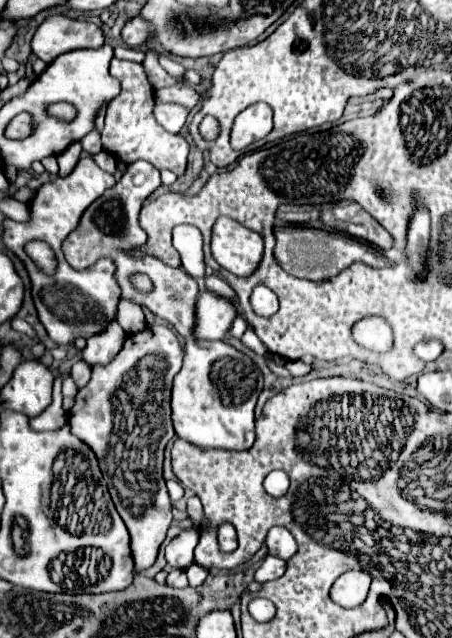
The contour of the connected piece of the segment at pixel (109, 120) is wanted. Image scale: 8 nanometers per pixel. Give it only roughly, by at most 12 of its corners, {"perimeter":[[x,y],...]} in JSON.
{"perimeter":[[114,59],[102,147],[184,175],[188,143],[152,115],[144,67]]}

